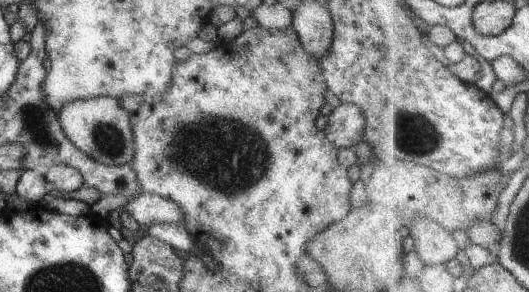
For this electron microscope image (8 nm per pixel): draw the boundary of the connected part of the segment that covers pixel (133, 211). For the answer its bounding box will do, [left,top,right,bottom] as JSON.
[115,192,184,226]

